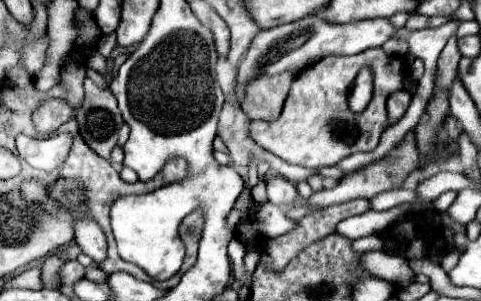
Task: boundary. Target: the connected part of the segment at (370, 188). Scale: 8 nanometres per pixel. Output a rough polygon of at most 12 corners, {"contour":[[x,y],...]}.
{"contour":[[409,133],[385,159],[313,193],[311,207],[401,187],[419,155]]}

